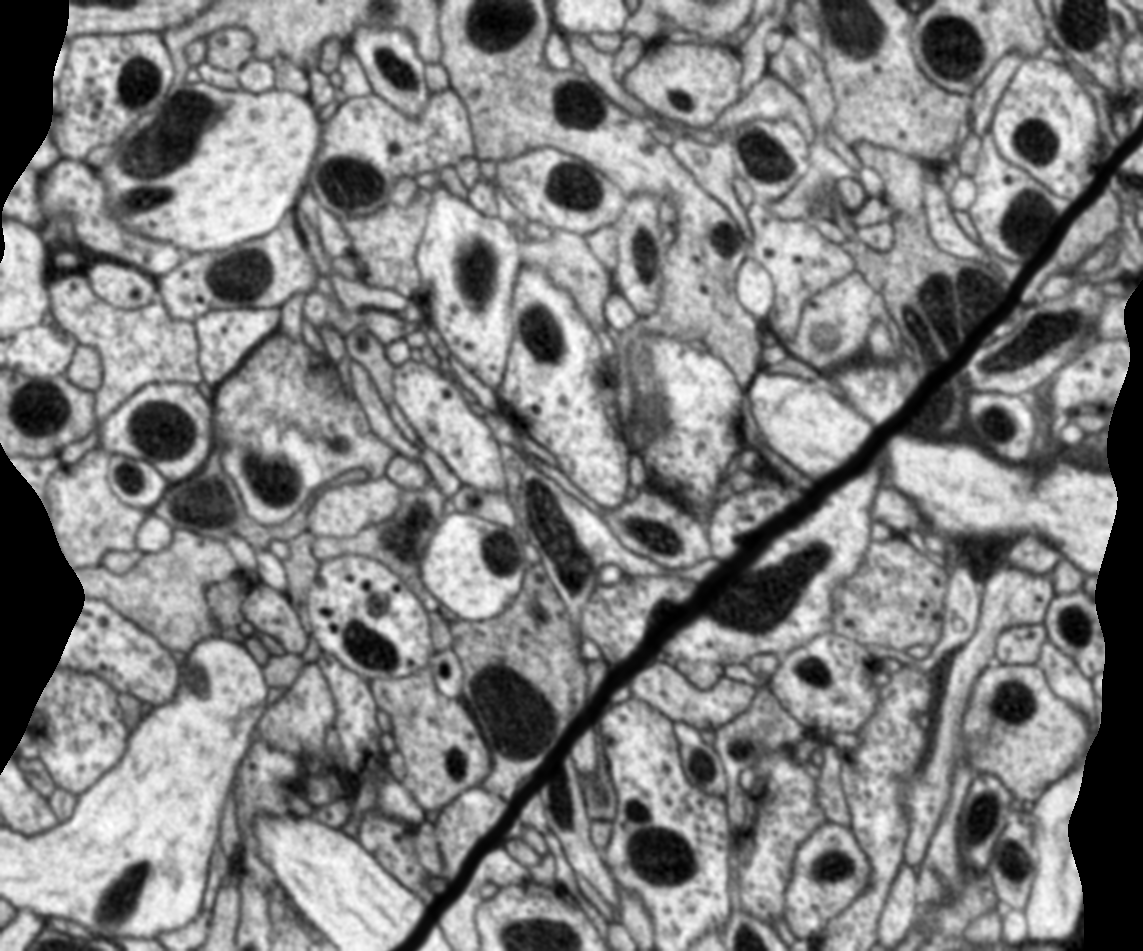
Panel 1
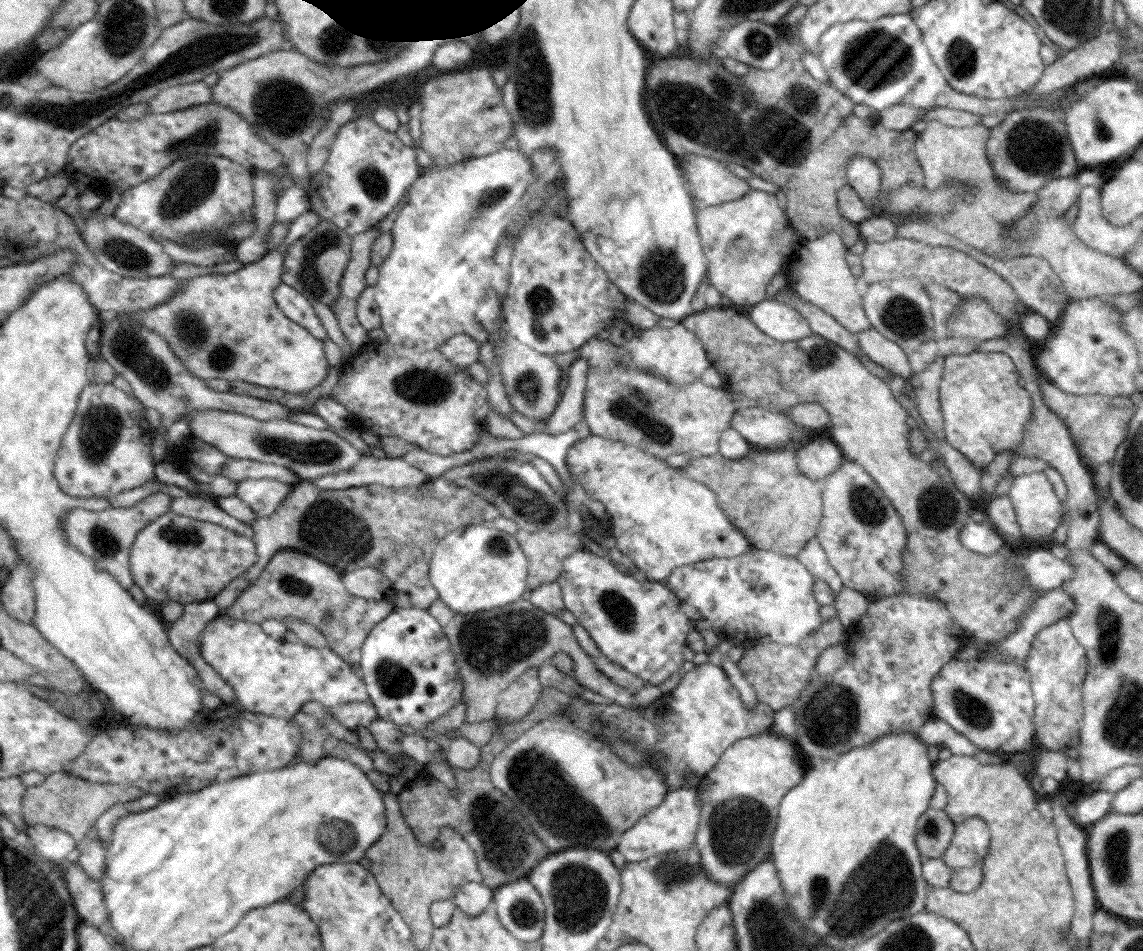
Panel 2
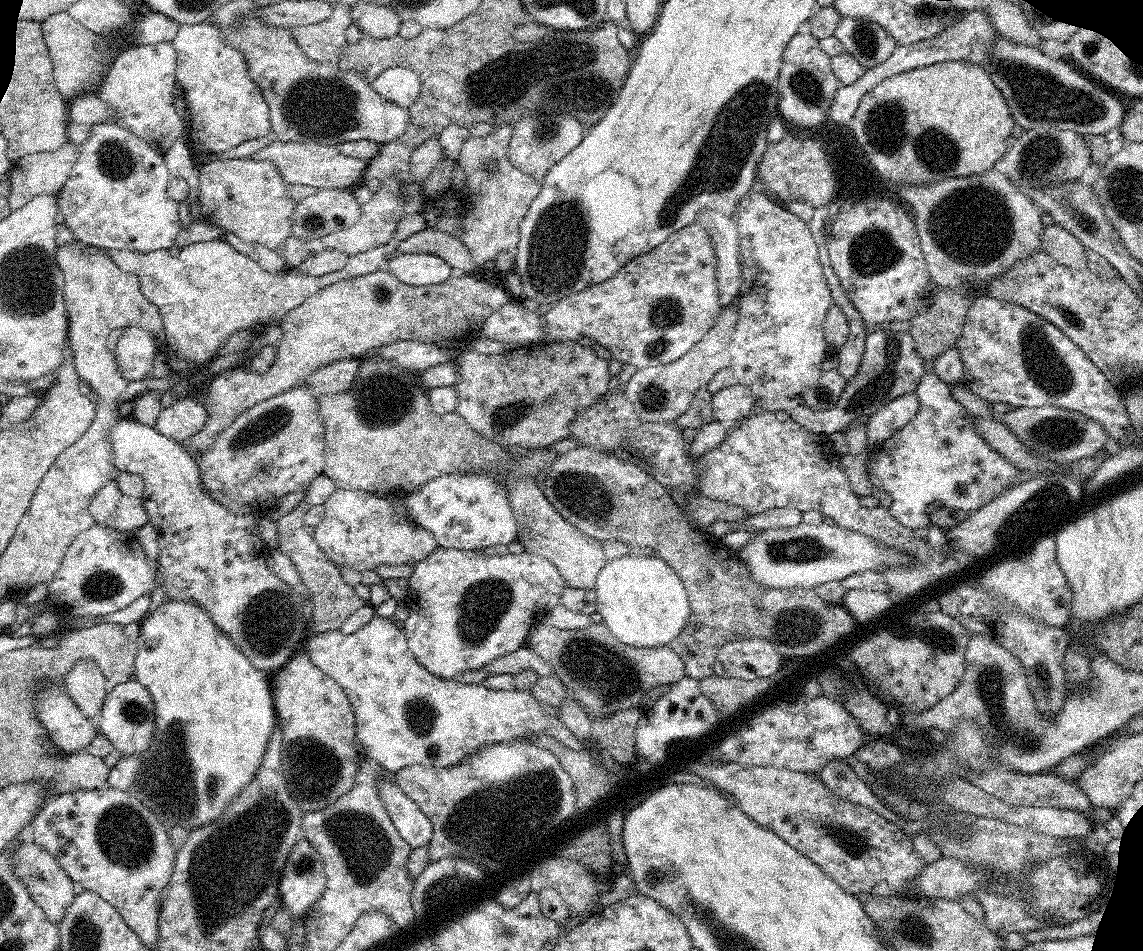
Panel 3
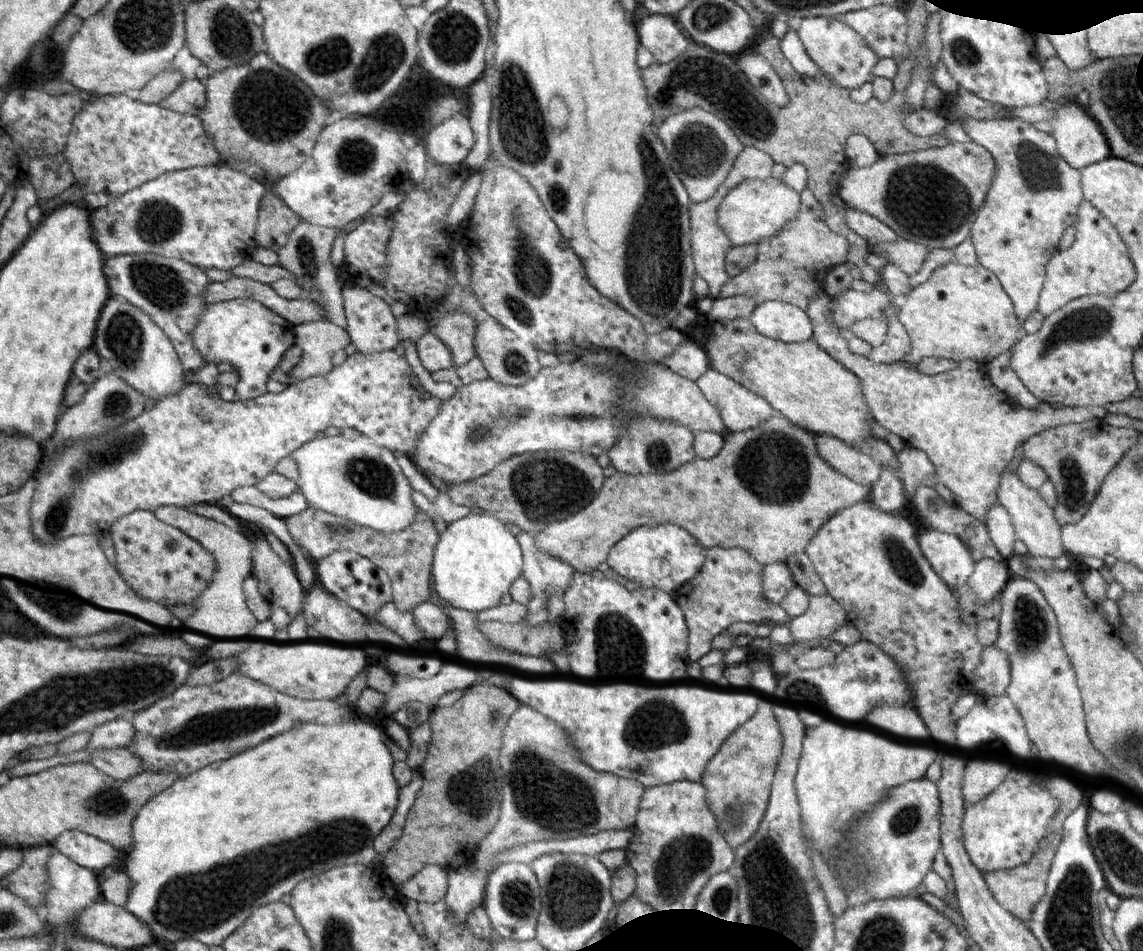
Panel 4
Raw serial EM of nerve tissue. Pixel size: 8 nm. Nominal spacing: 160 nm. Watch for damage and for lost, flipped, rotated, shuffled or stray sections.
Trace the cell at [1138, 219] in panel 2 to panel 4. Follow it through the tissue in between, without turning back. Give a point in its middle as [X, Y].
[1095, 265]

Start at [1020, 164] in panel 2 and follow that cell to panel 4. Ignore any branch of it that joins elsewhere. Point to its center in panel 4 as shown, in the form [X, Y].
[930, 197]

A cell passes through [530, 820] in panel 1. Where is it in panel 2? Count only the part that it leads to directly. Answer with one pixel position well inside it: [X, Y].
[238, 470]

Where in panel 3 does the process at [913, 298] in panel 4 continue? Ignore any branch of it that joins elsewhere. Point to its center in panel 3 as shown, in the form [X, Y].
[249, 199]

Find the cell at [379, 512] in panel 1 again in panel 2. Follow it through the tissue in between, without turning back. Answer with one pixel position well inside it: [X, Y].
[519, 697]

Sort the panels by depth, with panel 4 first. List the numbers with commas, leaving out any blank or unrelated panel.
4, 3, 2, 1

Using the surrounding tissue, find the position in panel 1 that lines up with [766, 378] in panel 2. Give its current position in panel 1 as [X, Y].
[697, 299]

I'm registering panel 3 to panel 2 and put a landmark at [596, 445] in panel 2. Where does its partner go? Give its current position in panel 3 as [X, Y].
[561, 445]

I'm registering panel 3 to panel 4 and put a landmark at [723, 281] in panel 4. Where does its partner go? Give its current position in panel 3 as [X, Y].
[490, 242]

